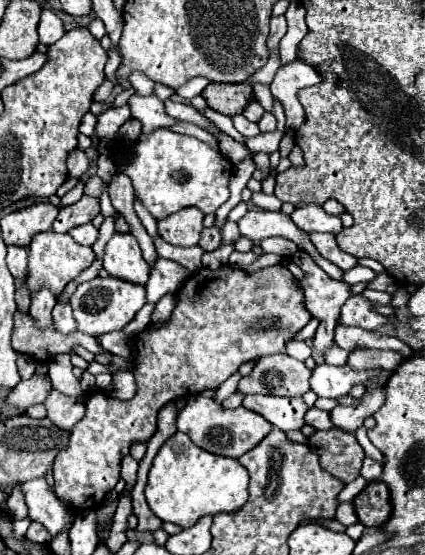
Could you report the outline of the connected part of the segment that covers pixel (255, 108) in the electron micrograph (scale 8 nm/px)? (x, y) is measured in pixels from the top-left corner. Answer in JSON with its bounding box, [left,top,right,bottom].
[242,101,264,123]

